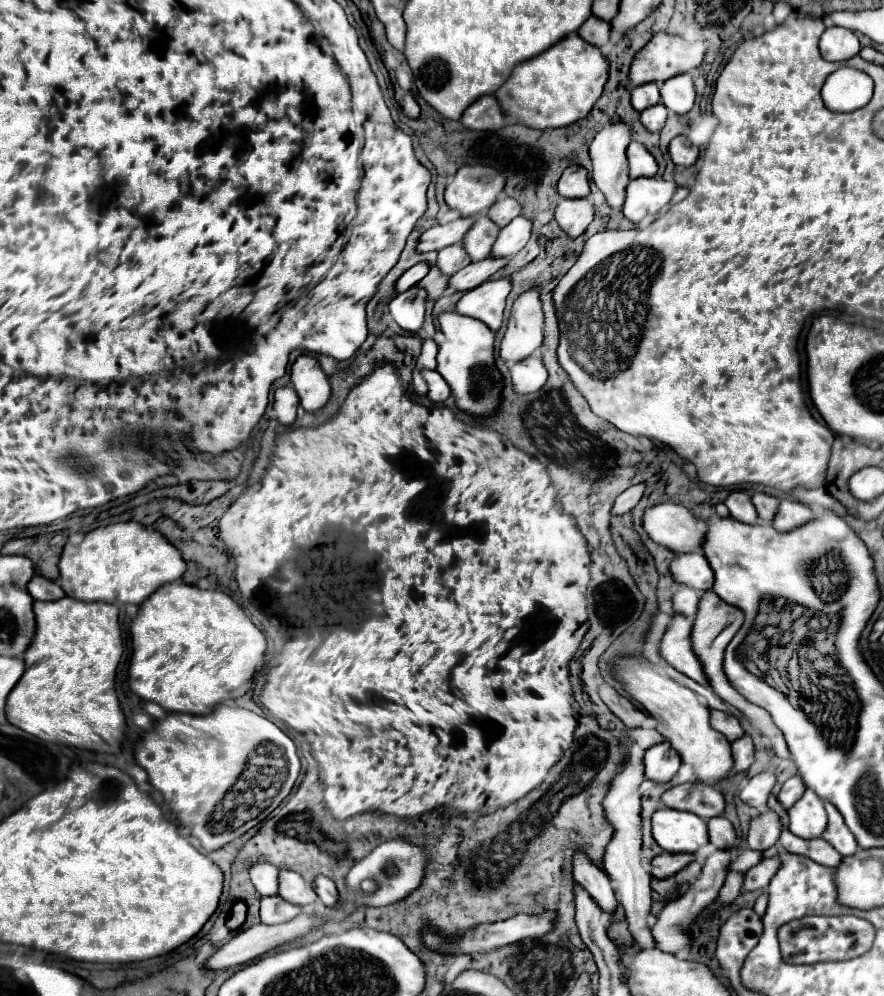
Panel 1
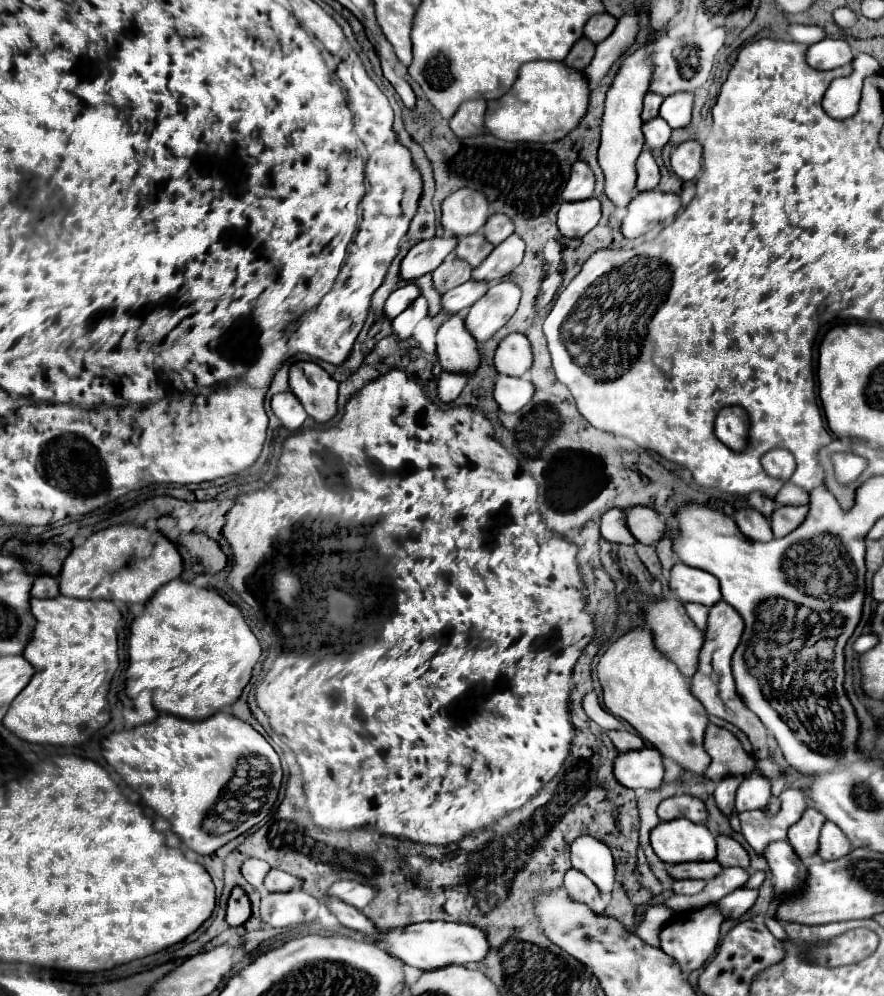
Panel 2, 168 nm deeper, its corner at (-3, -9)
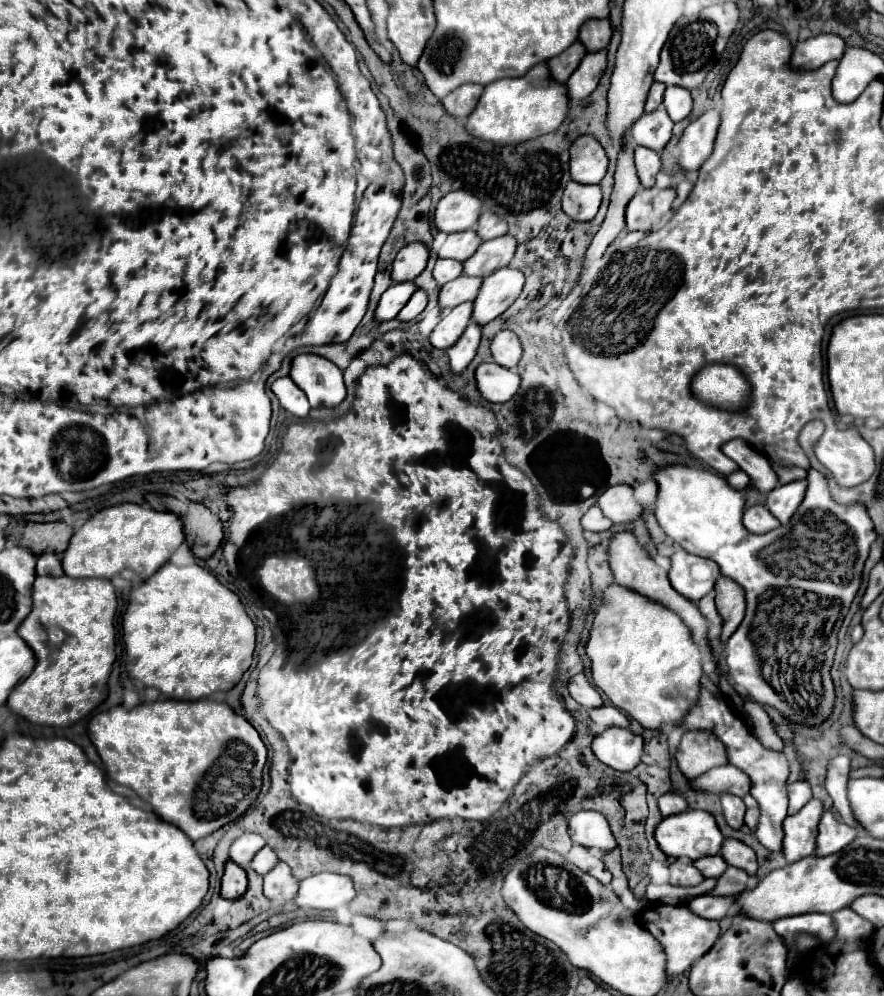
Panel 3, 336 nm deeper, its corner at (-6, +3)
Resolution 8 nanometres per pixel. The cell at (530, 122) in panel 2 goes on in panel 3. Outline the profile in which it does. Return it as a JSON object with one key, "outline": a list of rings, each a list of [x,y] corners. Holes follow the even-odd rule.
{"outline":[[[542,62],[530,68],[520,78],[502,78],[498,82],[488,84],[484,88],[484,94],[480,96],[478,106],[468,116],[466,128],[470,128],[470,134],[486,138],[488,142],[500,146],[518,144],[558,130],[568,110],[570,110],[570,100],[566,84],[550,78],[550,68],[546,66],[546,62]]]}

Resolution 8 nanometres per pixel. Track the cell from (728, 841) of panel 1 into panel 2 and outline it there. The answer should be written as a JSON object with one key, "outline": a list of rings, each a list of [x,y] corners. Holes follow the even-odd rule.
{"outline":[[[717,836],[717,858],[715,860],[723,868],[731,868],[731,866],[749,868],[749,856],[745,848],[729,836]]]}

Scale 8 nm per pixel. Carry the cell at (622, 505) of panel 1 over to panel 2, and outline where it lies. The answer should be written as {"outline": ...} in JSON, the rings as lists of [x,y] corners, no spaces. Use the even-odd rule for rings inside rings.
{"outline":[[[613,508],[603,514],[599,532],[601,532],[601,538],[613,544],[637,544],[637,540],[631,538],[631,532],[627,532],[625,516],[623,516],[623,510],[619,508]]]}

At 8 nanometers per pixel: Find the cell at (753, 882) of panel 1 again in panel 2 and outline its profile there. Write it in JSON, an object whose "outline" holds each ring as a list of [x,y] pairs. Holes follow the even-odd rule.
{"outline":[[[739,888],[739,890],[727,894],[725,898],[721,898],[721,902],[717,902],[717,906],[719,906],[719,912],[723,914],[723,918],[737,920],[753,906],[755,900],[757,900],[757,890]]]}

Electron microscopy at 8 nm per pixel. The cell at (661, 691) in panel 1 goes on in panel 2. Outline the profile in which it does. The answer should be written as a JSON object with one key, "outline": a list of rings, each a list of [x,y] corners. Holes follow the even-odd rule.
{"outline":[[[635,626],[617,638],[599,658],[597,676],[603,688],[603,704],[613,716],[629,722],[647,744],[683,768],[695,774],[707,768],[711,762],[703,750],[707,712],[691,694],[681,670],[657,650],[651,630]]]}

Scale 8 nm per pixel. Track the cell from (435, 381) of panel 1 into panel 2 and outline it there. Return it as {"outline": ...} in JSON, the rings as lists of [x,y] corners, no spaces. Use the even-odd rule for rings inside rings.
{"outline":[[[441,372],[441,376],[439,376],[439,400],[441,402],[453,402],[459,394],[461,394],[461,390],[463,390],[463,386],[467,384],[467,374],[463,374],[463,372]]]}

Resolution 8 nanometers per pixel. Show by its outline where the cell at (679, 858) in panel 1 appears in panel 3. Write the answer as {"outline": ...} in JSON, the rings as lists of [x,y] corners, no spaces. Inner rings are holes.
{"outline":[[[720,854],[698,858],[698,860],[694,860],[692,864],[702,872],[704,878],[720,878],[720,876],[724,874],[724,870],[728,868],[726,860],[724,860]]]}

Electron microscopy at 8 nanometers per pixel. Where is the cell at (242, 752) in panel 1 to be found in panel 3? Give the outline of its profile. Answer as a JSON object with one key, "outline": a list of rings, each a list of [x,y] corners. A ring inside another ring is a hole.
{"outline":[[[156,700],[150,704],[142,702],[134,708],[116,706],[90,718],[88,736],[98,750],[108,776],[118,784],[130,786],[162,820],[178,826],[192,840],[206,838],[240,818],[256,802],[262,790],[262,772],[268,750],[256,728],[224,702]]]}

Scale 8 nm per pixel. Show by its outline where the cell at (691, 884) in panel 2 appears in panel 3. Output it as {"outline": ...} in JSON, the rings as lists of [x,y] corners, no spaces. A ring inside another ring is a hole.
{"outline":[[[678,858],[670,866],[670,884],[674,886],[698,886],[702,880],[704,876],[694,868],[688,858]]]}

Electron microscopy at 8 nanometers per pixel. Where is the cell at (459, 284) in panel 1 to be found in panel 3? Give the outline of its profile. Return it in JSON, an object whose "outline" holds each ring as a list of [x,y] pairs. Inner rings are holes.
{"outline":[[[458,276],[454,278],[454,282],[448,282],[446,286],[442,286],[438,302],[442,308],[456,308],[466,300],[474,300],[480,290],[480,284],[482,284],[482,278]]]}

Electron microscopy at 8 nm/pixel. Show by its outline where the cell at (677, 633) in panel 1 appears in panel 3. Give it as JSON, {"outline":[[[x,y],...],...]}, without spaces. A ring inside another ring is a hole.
{"outline":[[[620,532],[620,534],[616,534],[616,536],[612,538],[612,542],[610,542],[608,552],[610,552],[610,568],[614,570],[614,578],[616,578],[616,582],[618,582],[620,586],[624,586],[624,588],[628,588],[628,590],[634,590],[634,592],[638,592],[638,594],[642,594],[642,596],[646,596],[646,598],[650,598],[650,600],[660,602],[662,606],[666,606],[668,610],[676,612],[676,614],[686,622],[686,626],[692,630],[694,642],[698,644],[700,652],[702,652],[704,658],[706,658],[706,660],[704,660],[704,672],[710,676],[710,680],[718,687],[718,677],[714,676],[716,664],[714,664],[714,654],[712,654],[712,644],[710,644],[710,624],[708,624],[708,620],[700,614],[698,606],[696,606],[692,600],[684,598],[682,594],[678,594],[678,592],[672,588],[672,584],[670,584],[670,580],[668,580],[668,574],[646,554],[646,550],[642,550],[642,548],[636,544],[636,538],[634,538],[630,532]]]}

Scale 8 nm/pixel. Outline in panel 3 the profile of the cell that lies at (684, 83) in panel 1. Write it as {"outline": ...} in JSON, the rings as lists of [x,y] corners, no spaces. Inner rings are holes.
{"outline":[[[668,86],[664,92],[664,108],[668,110],[668,116],[674,122],[684,120],[690,110],[692,110],[692,96],[690,90],[678,88],[678,86]]]}

